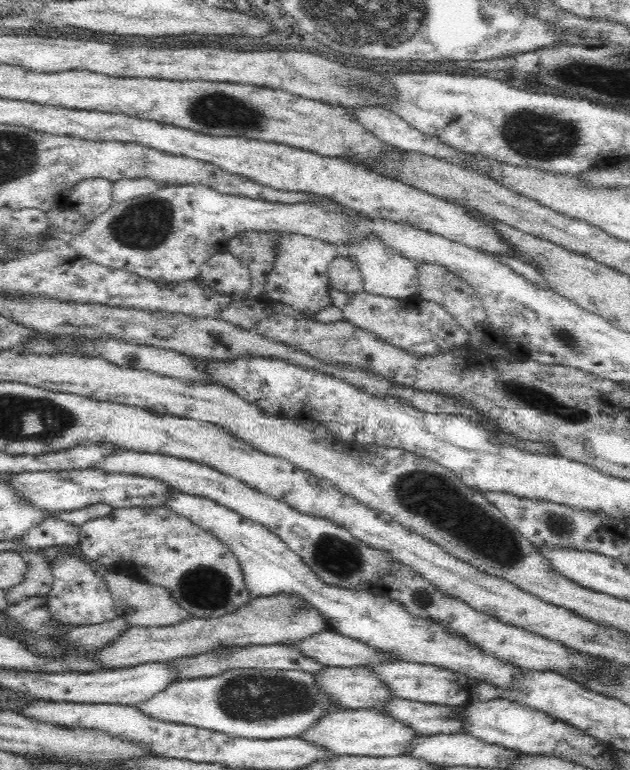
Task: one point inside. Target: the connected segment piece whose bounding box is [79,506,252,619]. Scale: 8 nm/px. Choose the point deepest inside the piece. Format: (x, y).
(156, 545)

